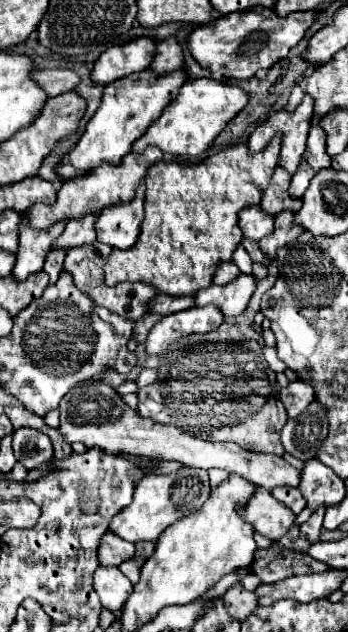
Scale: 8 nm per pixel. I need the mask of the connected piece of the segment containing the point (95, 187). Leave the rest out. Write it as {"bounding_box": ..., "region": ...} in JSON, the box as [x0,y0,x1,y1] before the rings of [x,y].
{"bounding_box":[23,149,163,229],"region":[[[145,149],[145,153],[141,153],[141,157],[137,157],[137,153],[127,153],[119,165],[101,165],[87,175],[73,177],[73,179],[65,181],[57,193],[55,205],[33,205],[33,209],[29,209],[23,215],[29,219],[29,223],[33,227],[47,229],[49,225],[53,225],[65,217],[79,219],[79,217],[85,217],[89,213],[99,213],[107,205],[125,203],[133,197],[133,189],[137,189],[137,185],[145,177],[147,169],[153,163],[157,163],[161,157],[163,157],[163,153],[159,149]]]}

